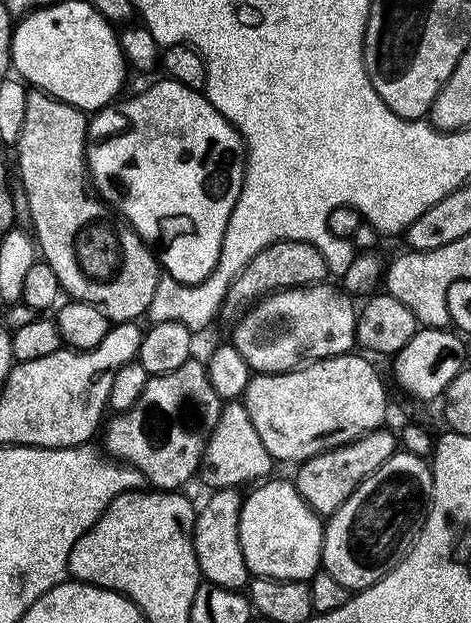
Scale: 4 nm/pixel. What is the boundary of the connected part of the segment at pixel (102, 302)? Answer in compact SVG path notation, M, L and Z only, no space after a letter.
M41 92L26 95L27 115L20 136L18 170L22 173L24 196L30 209L28 217L34 221L33 235L41 257L56 272L63 291L73 301L100 308L111 323L137 323L145 319L156 296L160 281L160 263L147 239L135 232L125 218L119 216L93 189L88 165L88 118L83 111L64 104Z

